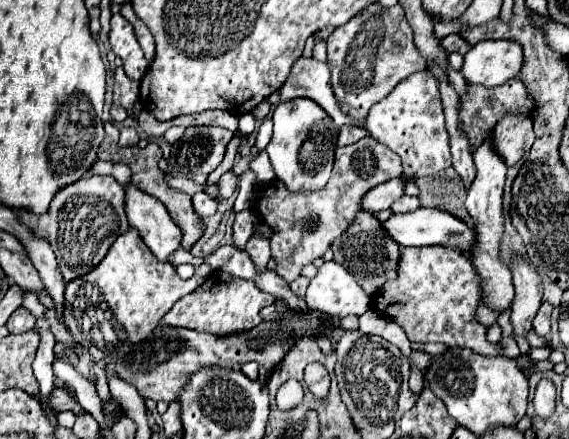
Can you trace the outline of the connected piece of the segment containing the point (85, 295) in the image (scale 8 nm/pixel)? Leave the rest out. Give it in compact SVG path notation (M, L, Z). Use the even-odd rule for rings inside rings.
M129 229L115 239L107 257L103 257L91 273L65 283L63 323L73 333L75 341L91 353L93 361L107 361L107 377L113 377L115 373L111 373L111 365L115 365L115 357L127 353L127 349L151 335L175 301L197 289L209 273L211 267L203 263L195 269L191 279L183 281L173 265L155 261L147 245L139 241L139 233Z

